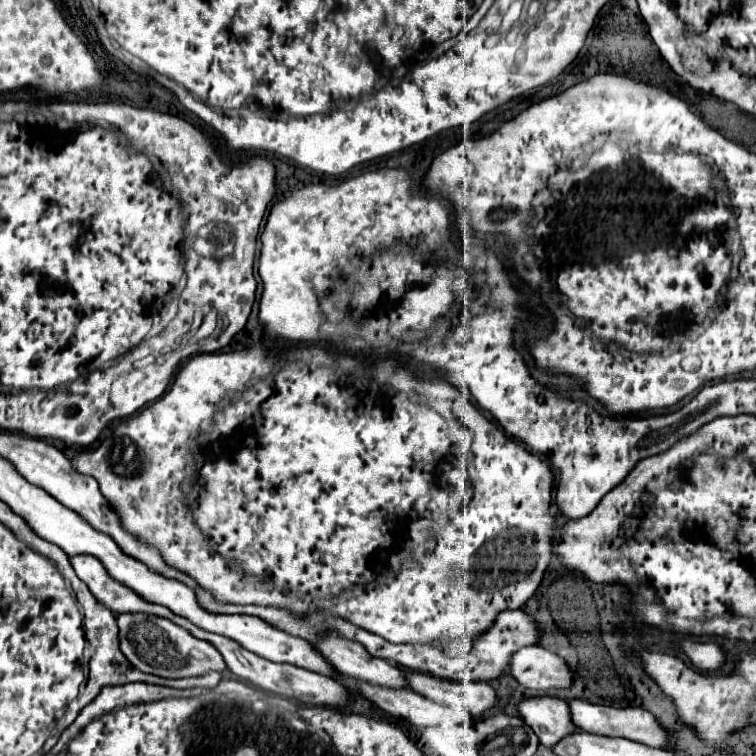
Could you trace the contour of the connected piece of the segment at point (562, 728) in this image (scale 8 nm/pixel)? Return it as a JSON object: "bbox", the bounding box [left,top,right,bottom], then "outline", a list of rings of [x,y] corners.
{"bbox":[517,696,577,746],"outline":[[[531,696],[517,702],[517,712],[531,726],[543,746],[553,746],[563,736],[577,730],[569,718],[565,700],[557,696]]]}

